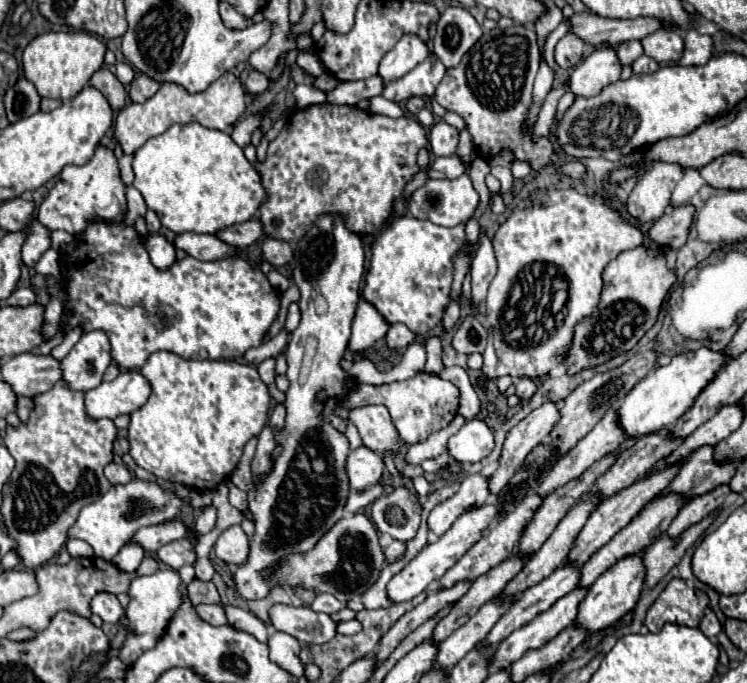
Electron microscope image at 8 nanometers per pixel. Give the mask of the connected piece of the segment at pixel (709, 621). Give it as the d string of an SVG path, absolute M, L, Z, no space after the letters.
M709 610L705 613L704 618L702 618L699 628L708 638L714 638L714 636L717 636L723 630L723 625L715 613Z

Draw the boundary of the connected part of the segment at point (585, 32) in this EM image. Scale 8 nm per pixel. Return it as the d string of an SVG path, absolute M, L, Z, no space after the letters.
M588 12L572 14L568 18L570 32L576 32L582 42L590 46L616 46L628 40L642 40L646 34L662 28L660 20L654 18L634 18L634 20L608 20Z

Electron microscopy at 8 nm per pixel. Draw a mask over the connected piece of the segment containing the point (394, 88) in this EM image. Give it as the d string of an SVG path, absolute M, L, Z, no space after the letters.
M430 54L428 60L420 62L406 76L386 84L382 96L396 104L402 104L412 96L432 96L432 92L442 82L444 74L446 74L444 64L434 54Z

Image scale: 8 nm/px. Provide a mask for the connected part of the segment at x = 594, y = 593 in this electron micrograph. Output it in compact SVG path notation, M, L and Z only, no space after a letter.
M642 554L638 556L628 556L620 562L616 562L610 570L606 570L588 590L586 598L578 606L578 616L574 624L584 624L588 628L588 636L608 630L612 624L616 624L626 612L634 608L634 604L640 598L640 592L644 590L644 564L642 564Z

